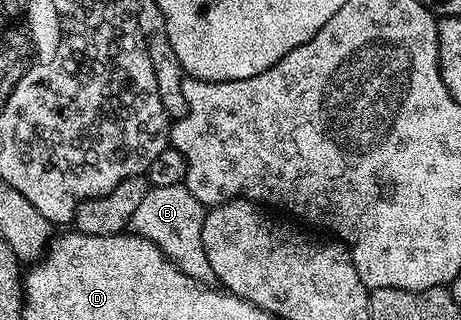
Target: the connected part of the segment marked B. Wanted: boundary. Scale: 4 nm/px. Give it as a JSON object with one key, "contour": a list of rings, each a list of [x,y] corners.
{"contour":[[[186,183],[177,186],[148,187],[141,206],[133,213],[130,231],[136,236],[153,242],[171,261],[189,278],[204,282],[212,279],[209,258],[205,258],[205,250],[201,242],[201,226],[205,215],[205,206],[189,194]]]}

